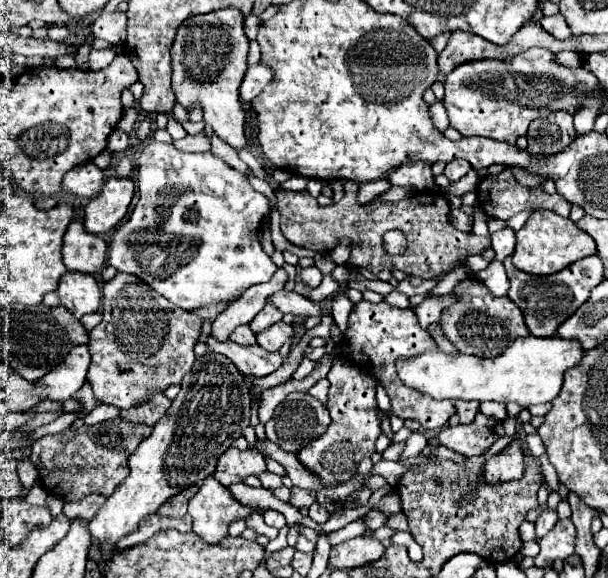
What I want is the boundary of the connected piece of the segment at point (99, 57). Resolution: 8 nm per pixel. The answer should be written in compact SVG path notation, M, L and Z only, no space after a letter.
M93 49L93 51L89 53L89 57L87 57L85 67L87 67L87 69L103 69L103 67L107 67L113 59L115 59L115 51L113 51L113 49L101 49L101 51Z

